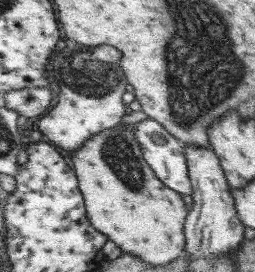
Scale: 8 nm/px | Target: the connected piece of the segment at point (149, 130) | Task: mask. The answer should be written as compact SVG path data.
M145 119L135 126L145 156L166 185L182 194L194 194L189 170L188 146L157 120Z

